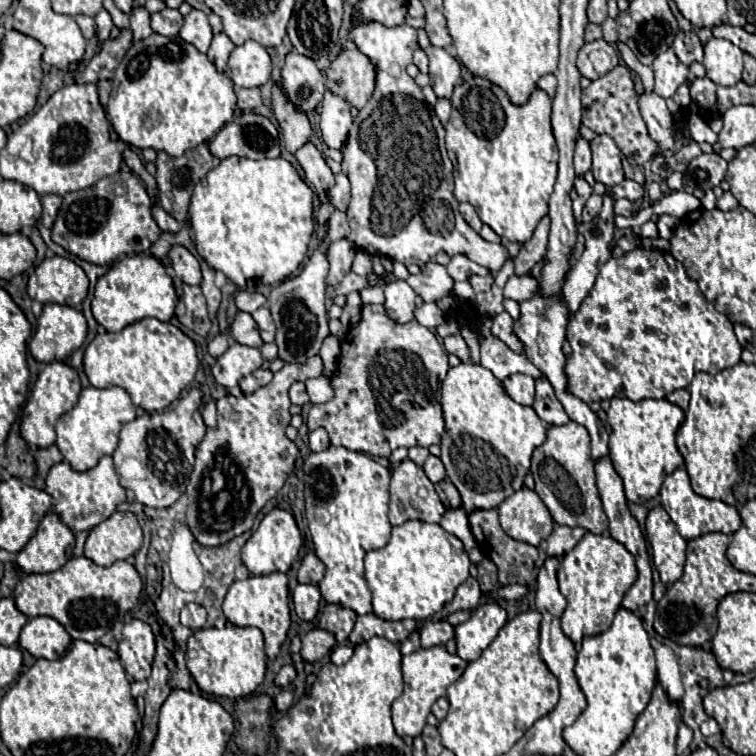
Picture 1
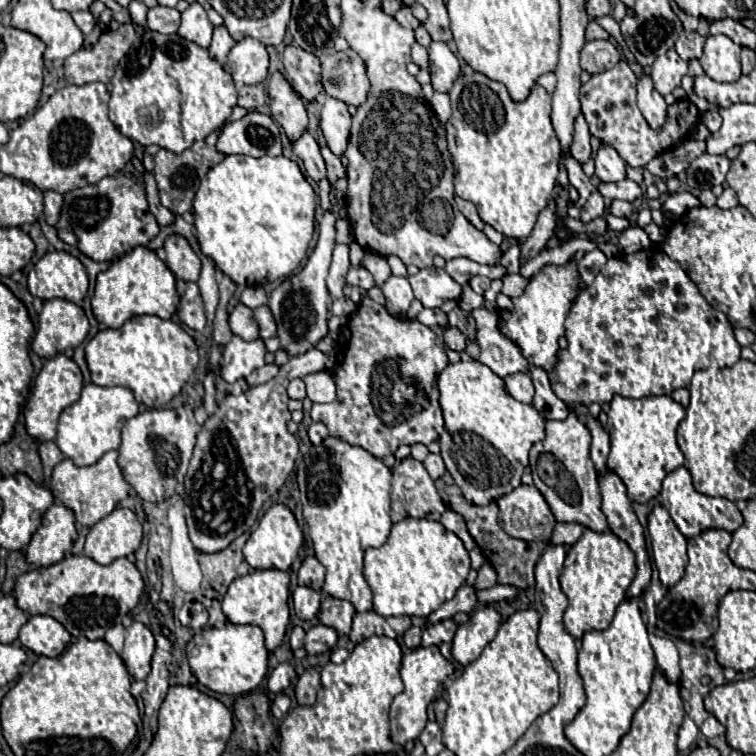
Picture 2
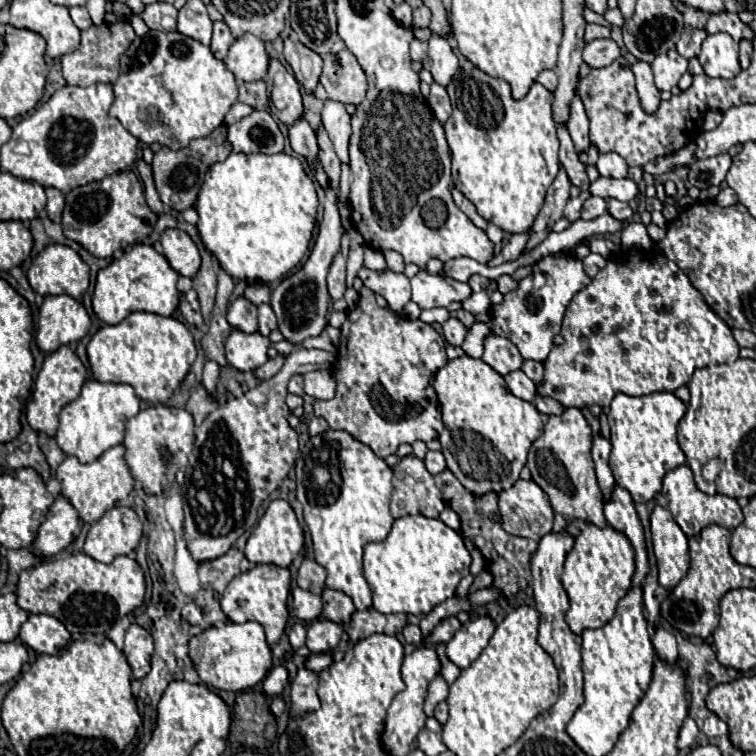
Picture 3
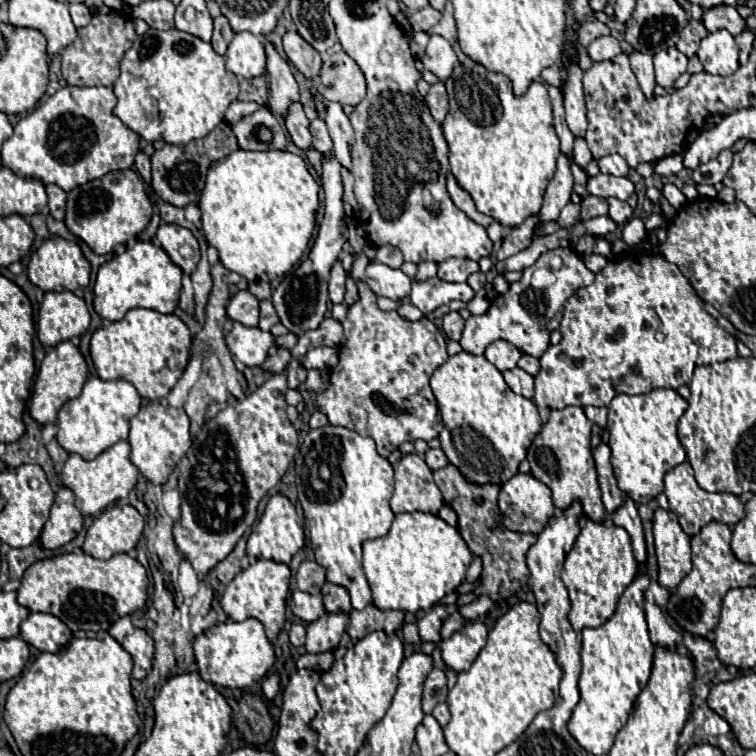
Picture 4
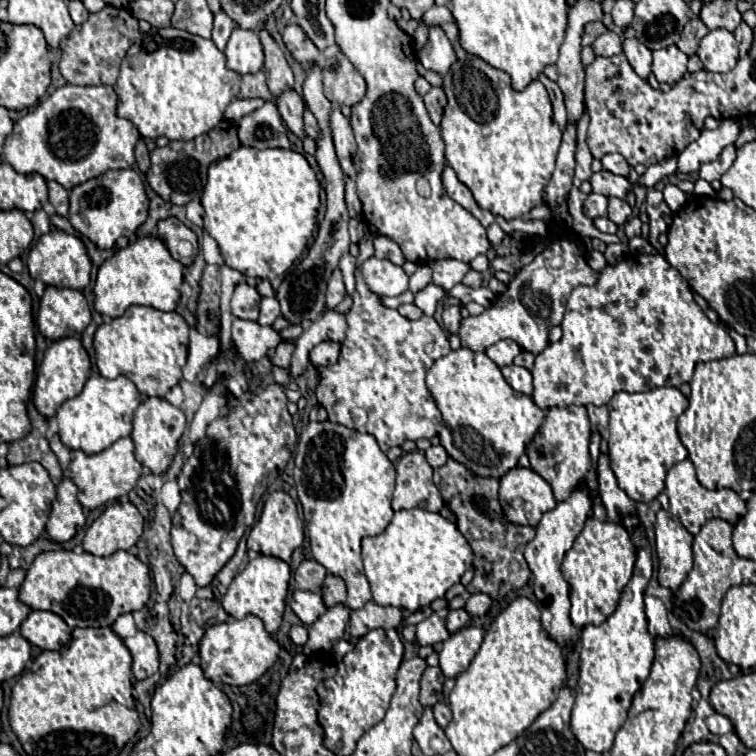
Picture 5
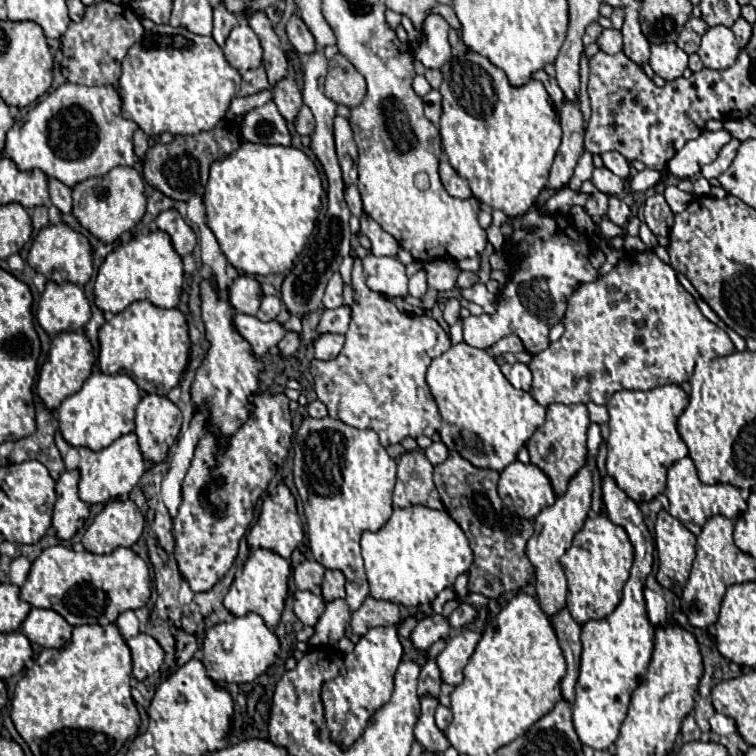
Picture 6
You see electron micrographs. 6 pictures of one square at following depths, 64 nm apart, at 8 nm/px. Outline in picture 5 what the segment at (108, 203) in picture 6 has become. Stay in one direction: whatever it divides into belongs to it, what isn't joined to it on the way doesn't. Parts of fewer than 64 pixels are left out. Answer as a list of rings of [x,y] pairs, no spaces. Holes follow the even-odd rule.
[[[112,170],[104,176],[92,178],[84,184],[78,184],[70,190],[70,214],[68,220],[76,232],[96,244],[100,250],[114,248],[120,236],[134,236],[134,232],[148,218],[148,196],[142,182],[140,172],[128,170]]]

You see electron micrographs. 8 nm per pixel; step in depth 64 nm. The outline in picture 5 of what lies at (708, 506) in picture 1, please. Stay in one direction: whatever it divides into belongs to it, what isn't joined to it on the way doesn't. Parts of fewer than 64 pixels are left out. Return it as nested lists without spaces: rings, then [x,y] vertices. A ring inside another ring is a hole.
[[[690,460],[674,464],[668,470],[668,474],[666,474],[666,490],[664,492],[666,492],[668,500],[670,500],[670,512],[680,518],[682,526],[690,534],[698,534],[700,526],[704,526],[712,518],[722,518],[722,520],[726,520],[730,524],[736,524],[740,520],[740,516],[744,516],[744,512],[746,512],[746,504],[736,492],[732,492],[728,488],[724,488],[724,490],[706,490],[706,488],[702,488],[700,482],[696,480],[694,466],[692,466]]]

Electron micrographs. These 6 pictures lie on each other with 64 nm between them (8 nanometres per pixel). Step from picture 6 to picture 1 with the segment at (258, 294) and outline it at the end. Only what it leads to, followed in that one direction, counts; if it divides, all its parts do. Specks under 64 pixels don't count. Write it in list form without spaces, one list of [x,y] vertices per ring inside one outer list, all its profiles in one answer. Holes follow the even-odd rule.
[[[238,312],[230,324],[232,328],[232,336],[238,344],[244,344],[244,346],[252,346],[252,348],[262,348],[262,338],[260,338],[260,332],[256,328],[256,322],[250,314],[246,312]]]

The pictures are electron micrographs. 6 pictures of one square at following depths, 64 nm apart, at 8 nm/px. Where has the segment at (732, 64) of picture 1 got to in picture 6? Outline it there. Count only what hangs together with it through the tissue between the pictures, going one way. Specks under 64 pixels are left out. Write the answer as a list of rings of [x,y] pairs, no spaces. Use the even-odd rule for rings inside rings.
[[[714,26],[708,28],[702,36],[702,44],[698,48],[698,56],[702,58],[706,68],[712,70],[726,70],[736,62],[740,48],[730,28]]]

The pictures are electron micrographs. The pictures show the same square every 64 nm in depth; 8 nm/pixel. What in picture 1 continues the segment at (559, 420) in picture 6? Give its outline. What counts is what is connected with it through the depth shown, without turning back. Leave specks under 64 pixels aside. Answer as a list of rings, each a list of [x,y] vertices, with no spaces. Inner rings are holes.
[[[568,422],[566,426],[550,426],[546,442],[536,448],[532,456],[532,476],[536,482],[536,494],[550,504],[552,518],[556,524],[566,524],[570,528],[584,528],[592,534],[608,534],[608,518],[602,510],[602,502],[598,496],[596,480],[594,480],[594,460],[590,456],[590,436],[584,426],[576,422]],[[544,488],[548,492],[544,494]],[[556,498],[558,502],[552,502]]]

